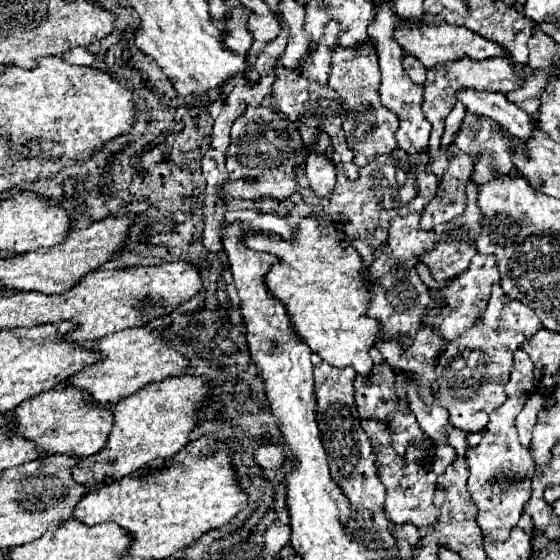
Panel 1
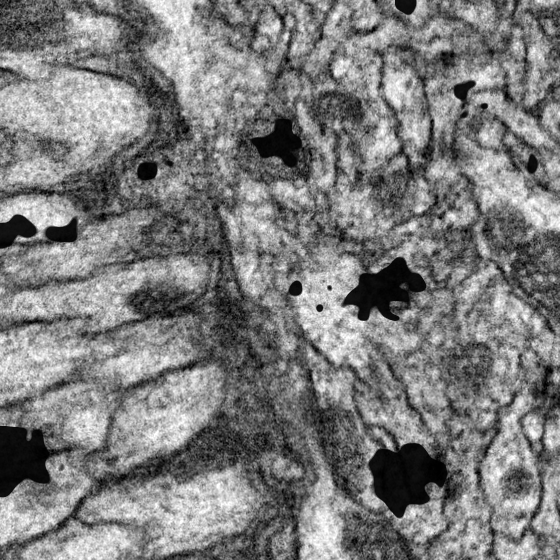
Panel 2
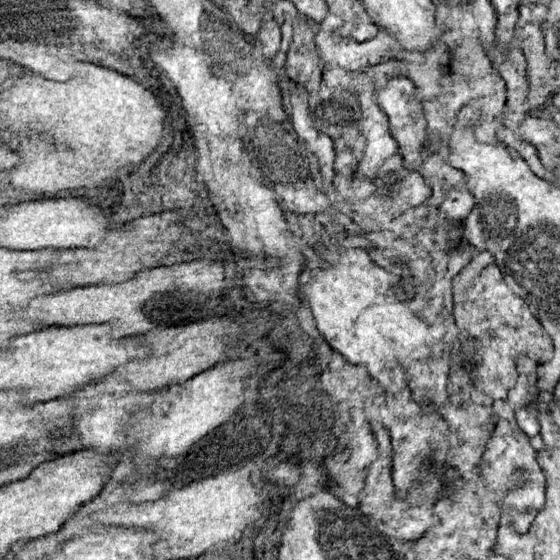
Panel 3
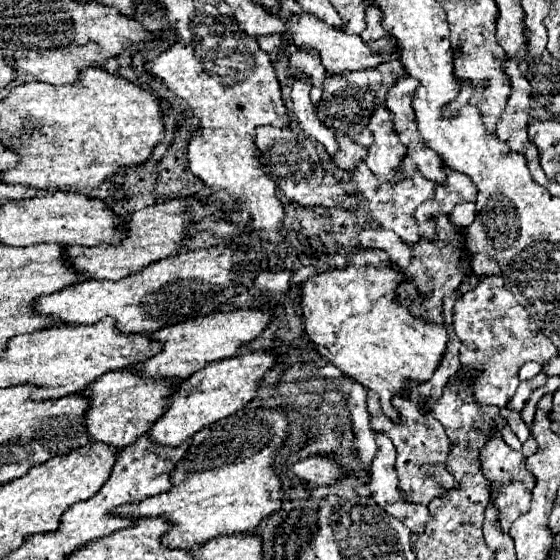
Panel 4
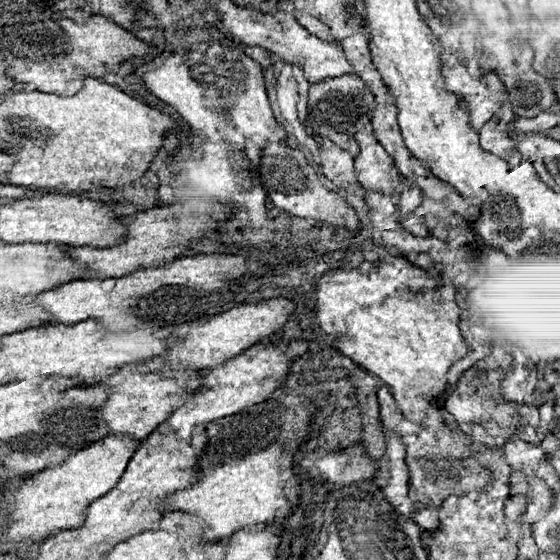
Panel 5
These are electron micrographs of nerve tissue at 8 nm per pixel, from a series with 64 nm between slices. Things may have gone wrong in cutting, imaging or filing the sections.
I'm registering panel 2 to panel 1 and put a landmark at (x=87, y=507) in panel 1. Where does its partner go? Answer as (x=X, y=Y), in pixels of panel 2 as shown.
(x=88, y=507)

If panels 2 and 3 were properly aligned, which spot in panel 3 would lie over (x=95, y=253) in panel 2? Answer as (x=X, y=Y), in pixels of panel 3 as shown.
(x=104, y=262)

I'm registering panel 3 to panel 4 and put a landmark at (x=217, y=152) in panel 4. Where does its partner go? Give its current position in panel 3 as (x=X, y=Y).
(x=223, y=161)

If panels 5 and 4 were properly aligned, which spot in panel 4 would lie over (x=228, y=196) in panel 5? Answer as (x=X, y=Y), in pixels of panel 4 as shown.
(x=238, y=186)

